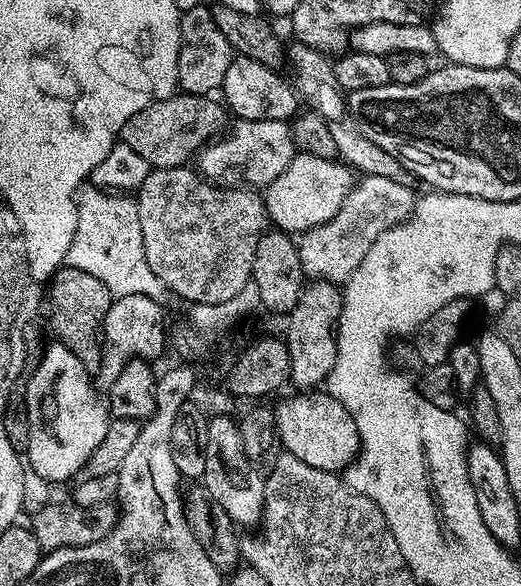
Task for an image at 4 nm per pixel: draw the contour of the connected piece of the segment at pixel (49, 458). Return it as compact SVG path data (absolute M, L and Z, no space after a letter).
M47 344L40 363L33 366L31 373L34 374L30 382L24 385L30 411L30 434L25 452L29 468L31 465L35 475L46 481L77 478L92 451L100 447L100 439L104 439L104 431L110 425L107 406L98 402L99 394L92 384L91 374L66 345Z

